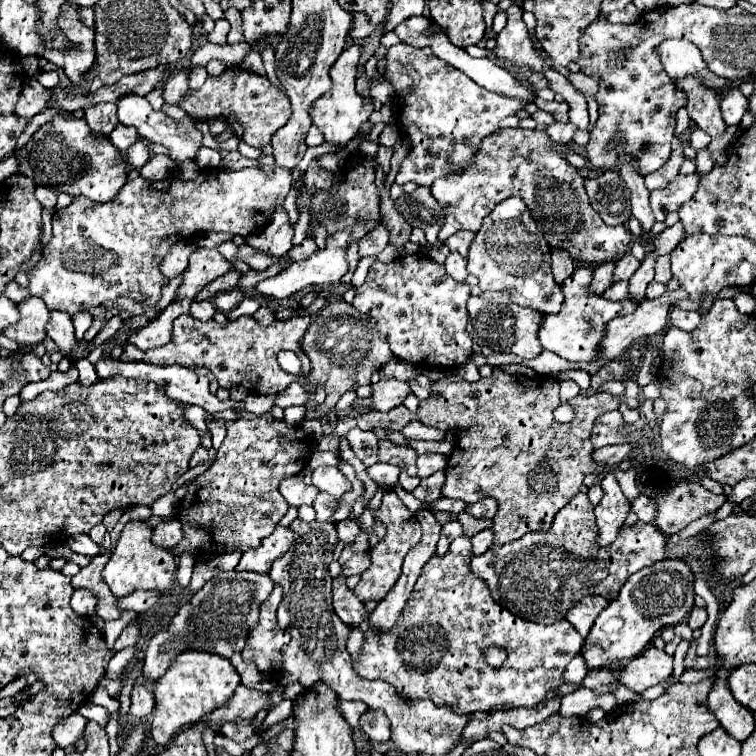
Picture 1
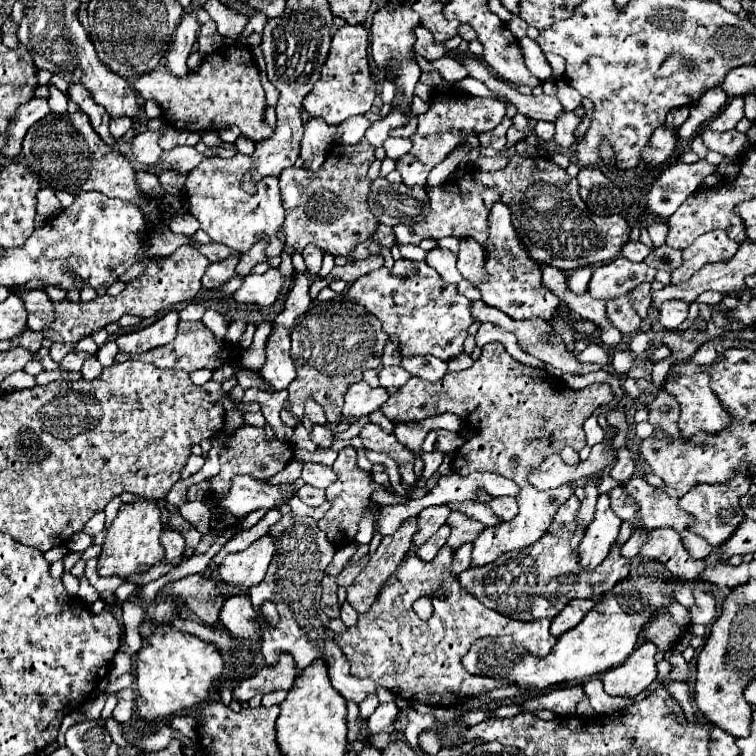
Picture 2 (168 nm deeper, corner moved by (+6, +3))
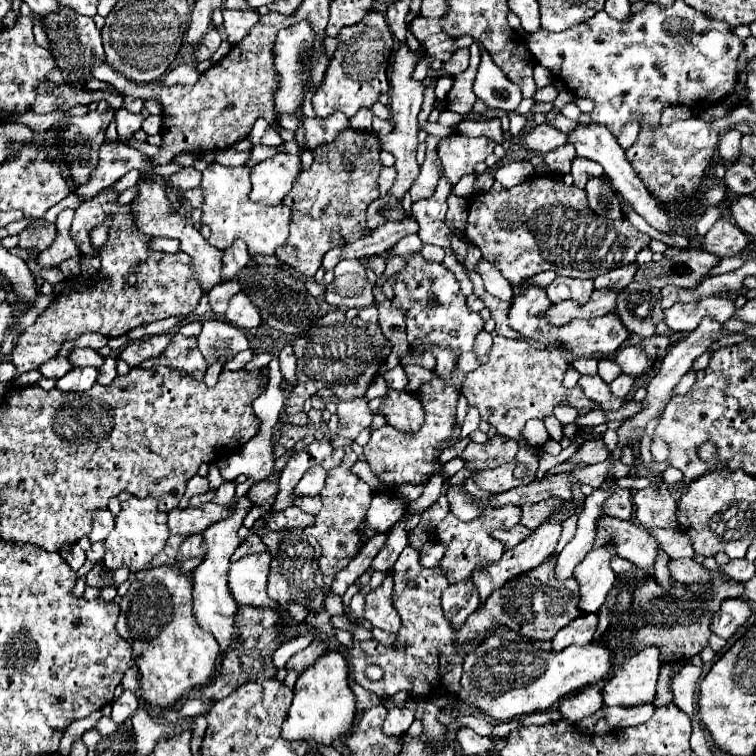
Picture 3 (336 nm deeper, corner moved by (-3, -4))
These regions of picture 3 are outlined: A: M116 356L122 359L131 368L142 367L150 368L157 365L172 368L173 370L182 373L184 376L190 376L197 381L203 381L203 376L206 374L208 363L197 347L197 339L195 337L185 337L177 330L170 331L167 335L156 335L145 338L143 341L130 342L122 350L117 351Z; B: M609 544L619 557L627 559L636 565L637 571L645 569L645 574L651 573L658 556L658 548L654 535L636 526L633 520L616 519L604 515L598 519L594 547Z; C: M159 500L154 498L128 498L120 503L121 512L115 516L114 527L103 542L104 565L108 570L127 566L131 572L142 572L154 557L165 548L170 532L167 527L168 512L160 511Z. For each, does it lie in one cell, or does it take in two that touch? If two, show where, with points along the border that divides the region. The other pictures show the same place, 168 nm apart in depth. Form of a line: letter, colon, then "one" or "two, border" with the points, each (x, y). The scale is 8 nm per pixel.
A: two, border (173, 331), (170, 341), (163, 350), (157, 355), (145, 359), (140, 365)
B: one
C: one

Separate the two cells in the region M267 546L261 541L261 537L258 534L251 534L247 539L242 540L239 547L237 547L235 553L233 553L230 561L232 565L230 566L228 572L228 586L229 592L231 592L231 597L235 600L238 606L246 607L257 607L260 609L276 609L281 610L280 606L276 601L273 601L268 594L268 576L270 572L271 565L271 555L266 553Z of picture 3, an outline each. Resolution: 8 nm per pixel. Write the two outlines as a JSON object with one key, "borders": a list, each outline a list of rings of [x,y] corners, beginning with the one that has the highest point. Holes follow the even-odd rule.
{"borders":[[[[251,534],[247,539],[242,540],[235,553],[233,553],[230,561],[235,562],[245,557],[245,555],[258,554],[266,552],[266,550],[267,546],[263,544],[261,537],[258,534]]],[[[261,552],[245,555],[232,562],[228,572],[228,586],[238,606],[281,610],[267,591],[271,561],[271,555]]]]}

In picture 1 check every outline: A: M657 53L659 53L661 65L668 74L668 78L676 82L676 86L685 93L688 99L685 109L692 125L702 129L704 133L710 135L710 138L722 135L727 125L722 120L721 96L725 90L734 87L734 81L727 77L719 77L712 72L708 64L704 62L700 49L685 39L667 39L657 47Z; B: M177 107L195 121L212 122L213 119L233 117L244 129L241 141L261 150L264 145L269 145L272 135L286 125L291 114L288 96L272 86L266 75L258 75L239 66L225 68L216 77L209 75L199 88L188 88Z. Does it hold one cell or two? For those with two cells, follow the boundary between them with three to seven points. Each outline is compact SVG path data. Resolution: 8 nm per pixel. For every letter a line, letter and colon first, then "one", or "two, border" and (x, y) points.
A: two, border (676, 82), (690, 75), (696, 77), (709, 89), (721, 94)
B: one

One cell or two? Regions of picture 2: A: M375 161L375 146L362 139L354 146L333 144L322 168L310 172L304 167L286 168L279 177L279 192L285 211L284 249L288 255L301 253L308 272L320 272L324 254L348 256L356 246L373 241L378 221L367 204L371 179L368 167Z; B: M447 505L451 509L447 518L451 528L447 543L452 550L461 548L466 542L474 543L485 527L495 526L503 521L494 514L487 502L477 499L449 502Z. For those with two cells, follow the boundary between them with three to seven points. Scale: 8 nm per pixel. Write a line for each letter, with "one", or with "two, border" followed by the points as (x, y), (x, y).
A: two, border (302, 252), (309, 243), (312, 243), (325, 253)
B: two, border (451, 511), (459, 510), (474, 517), (484, 527)

